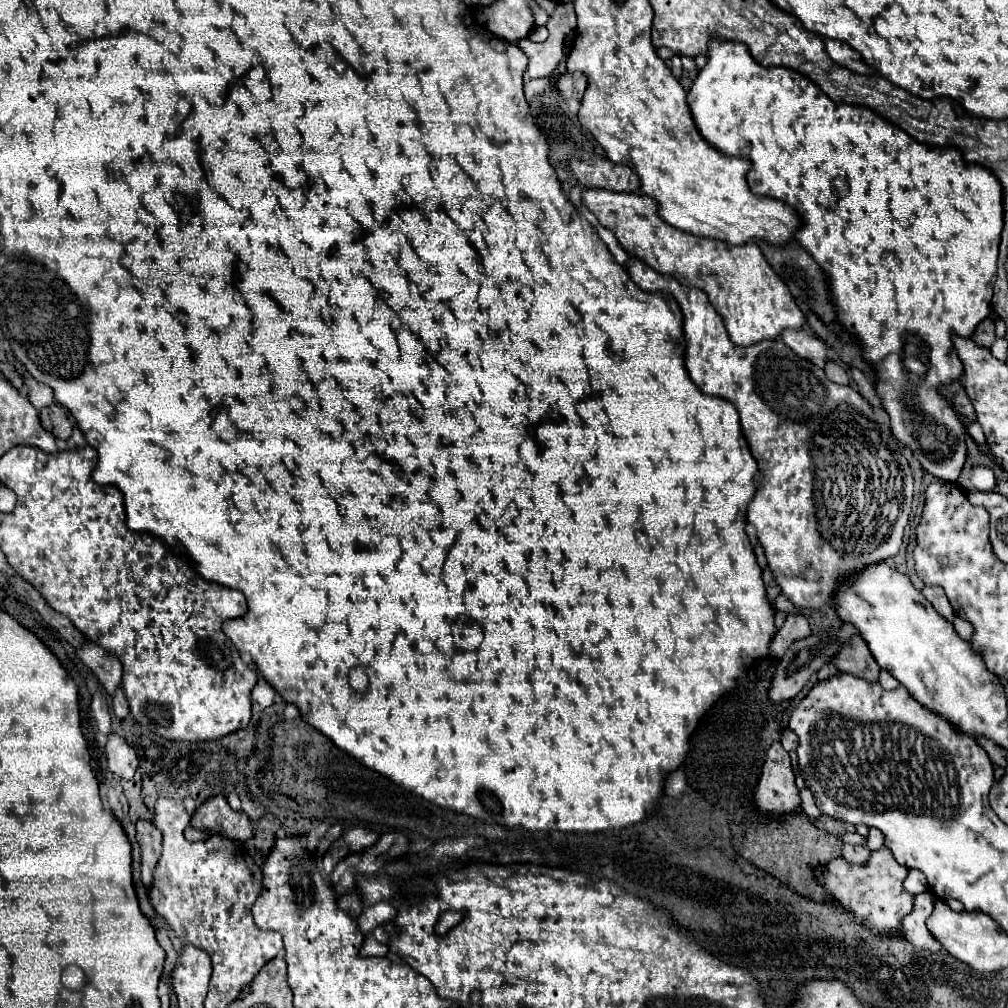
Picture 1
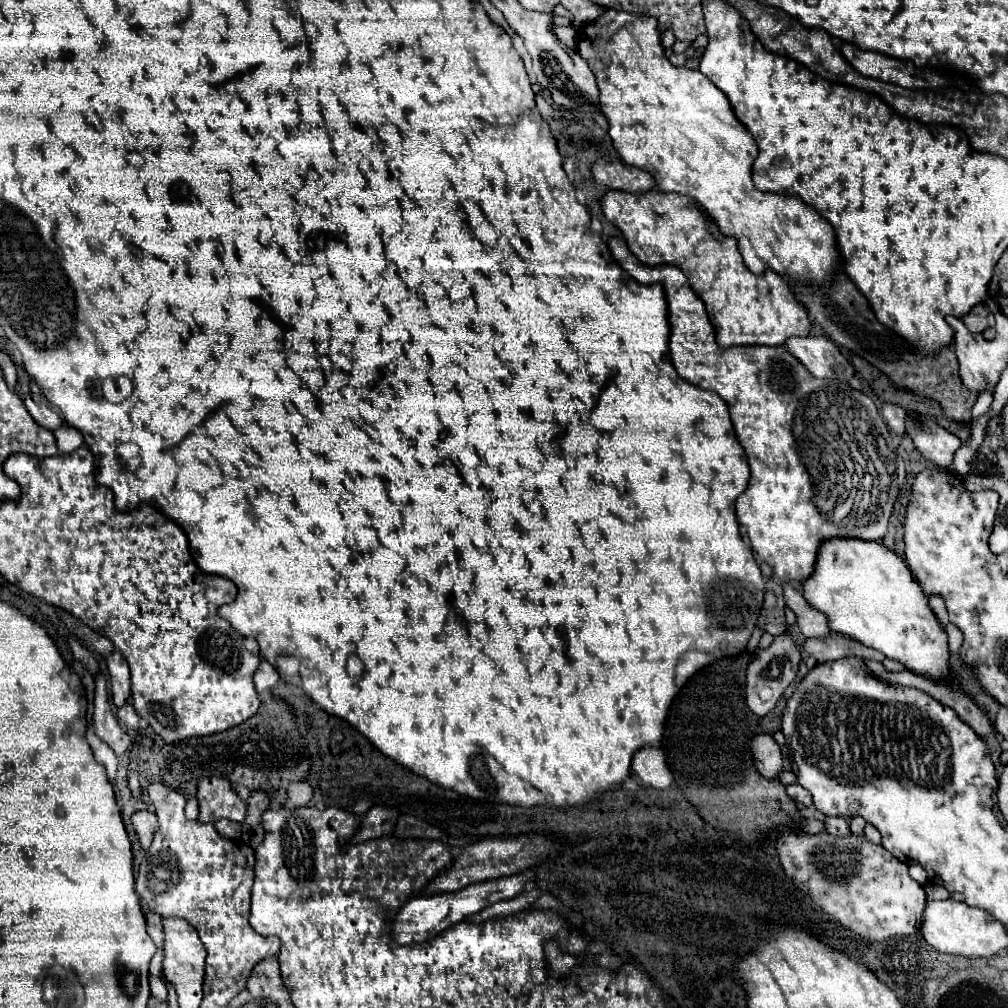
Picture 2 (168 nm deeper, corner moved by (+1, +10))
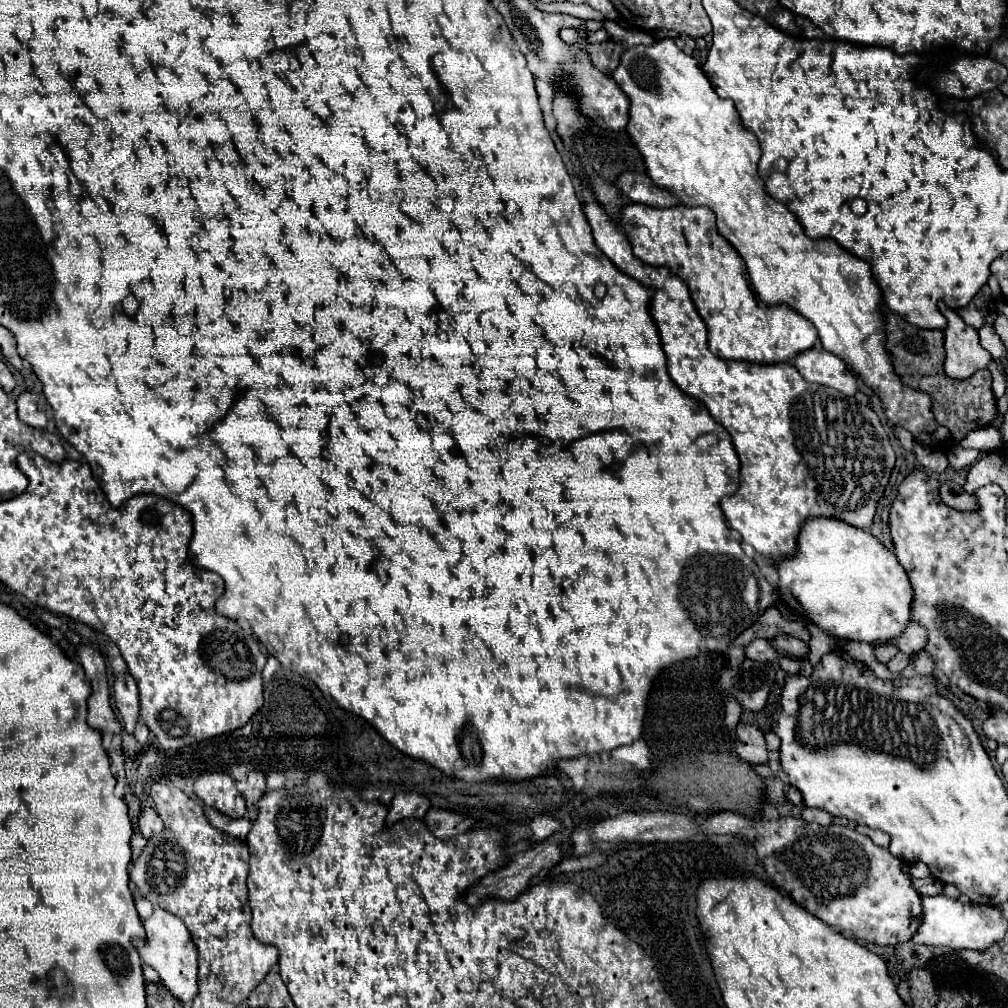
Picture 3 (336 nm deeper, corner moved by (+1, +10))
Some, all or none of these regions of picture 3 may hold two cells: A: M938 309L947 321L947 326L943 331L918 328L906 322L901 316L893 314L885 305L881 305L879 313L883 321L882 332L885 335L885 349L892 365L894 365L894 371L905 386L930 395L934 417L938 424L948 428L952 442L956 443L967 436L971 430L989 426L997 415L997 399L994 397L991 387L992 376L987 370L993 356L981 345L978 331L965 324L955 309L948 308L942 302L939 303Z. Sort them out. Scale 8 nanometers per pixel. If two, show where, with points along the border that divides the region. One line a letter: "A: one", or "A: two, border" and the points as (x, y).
A: two, border (943, 331), (943, 367), (948, 375), (956, 379), (965, 379), (979, 369), (986, 369)

